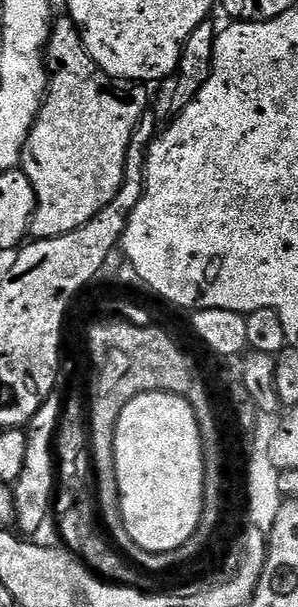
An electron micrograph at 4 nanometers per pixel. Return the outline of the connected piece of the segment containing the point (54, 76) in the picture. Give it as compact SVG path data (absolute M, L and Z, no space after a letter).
M70 17L62 18L63 19L56 18L54 22L52 22L51 35L47 38L45 48L45 66L49 76L47 81L47 94L43 97L43 106L39 109L39 116L36 117L35 124L31 126L31 132L23 146L23 158L21 160L21 169L29 177L29 181L33 185L33 193L35 194L35 212L31 218L31 229L29 232L32 240L61 237L65 233L73 233L73 229L81 229L81 225L85 225L85 221L97 217L97 213L101 213L101 209L105 209L105 205L109 205L109 201L113 201L113 197L117 197L117 189L121 189L121 185L123 184L125 157L131 144L131 138L137 129L137 125L143 120L144 114L148 110L147 99L139 92L142 90L127 89L131 91L122 91L122 89L119 88L122 86L120 86L116 80L112 79L110 75L106 75L105 72L95 64L93 57L89 57L89 53L85 49L83 39L79 35L79 30L75 22L73 22Z

